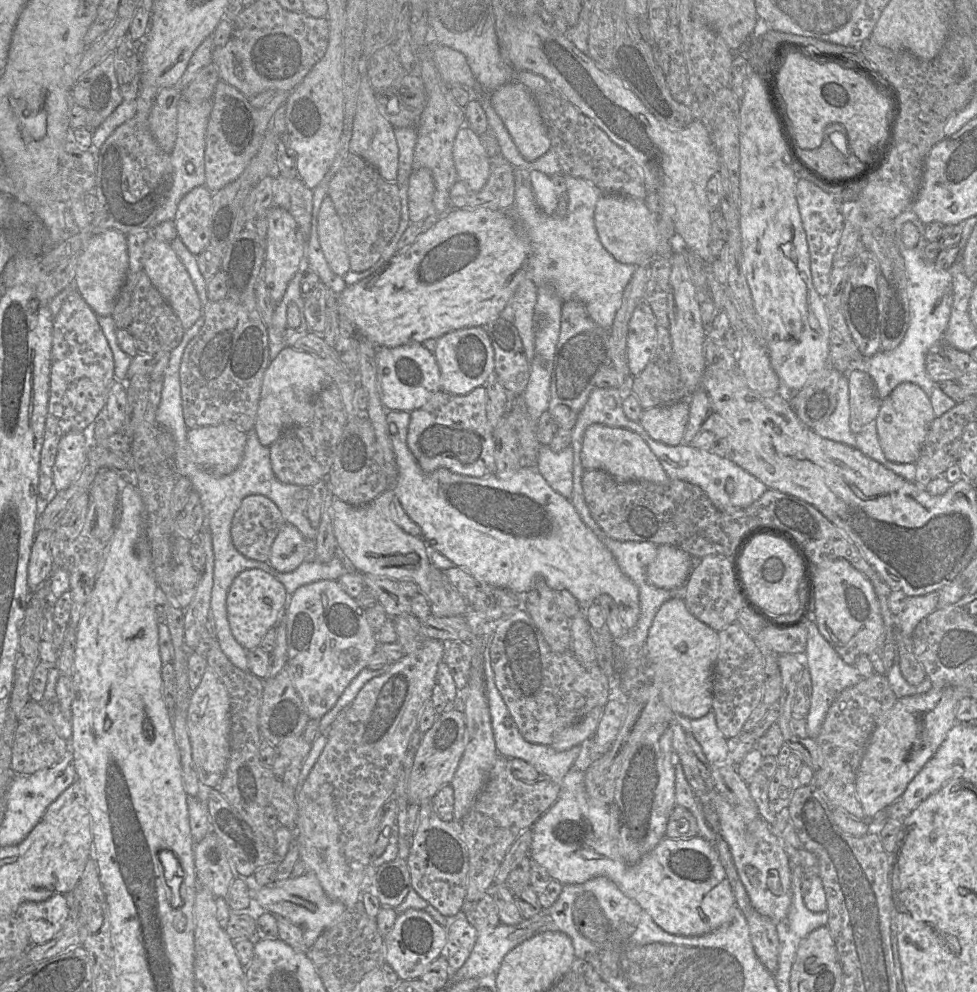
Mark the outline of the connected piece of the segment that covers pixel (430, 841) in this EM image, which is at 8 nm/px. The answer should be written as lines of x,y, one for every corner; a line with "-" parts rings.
431,800
419,805
418,825
412,835
407,864
411,887
422,899
446,917
456,917
462,912
469,871
462,827
459,821
441,820

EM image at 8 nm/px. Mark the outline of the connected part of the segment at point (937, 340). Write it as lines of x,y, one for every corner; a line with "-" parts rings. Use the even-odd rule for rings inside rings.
906,209
905,211
903,211
900,215
898,215
896,218
894,218
893,220
894,222
894,228
895,228
895,232
896,232
896,236
897,236
897,243
899,246
899,250
900,250
900,254
904,259
904,263
905,263
905,269
907,272
907,296
908,296
908,304
909,304
909,325
908,325
908,329
906,331
906,334
902,340
902,342
898,345
898,347
896,347
895,349
891,350
891,351
882,351
880,350
879,352
877,352
875,355
873,355
870,358
865,358
862,365
861,366
854,366
854,367
863,367
863,369
871,376
871,378
874,381
874,384
876,386
876,390
878,393
878,396
881,400
887,398
890,393
901,383
904,382
912,382
916,385
918,385
919,387
921,387
923,389
923,391
929,396
931,396
933,389
936,385
936,383
934,383
930,377
927,374
926,371
926,365
925,365
925,359
926,359
926,355
931,351
931,350
939,350
939,347
941,346
942,343
942,338
944,335
944,332
947,328
949,319
950,319
950,313
951,313
951,307
952,307
952,301
953,301
953,289
952,289
952,277
951,274
949,273
948,270
945,269
941,269
939,267
936,267
935,263
925,263
922,259
922,251
924,249
924,247
926,247
926,245
928,244
928,241
925,239
924,233
925,233
925,224
919,219
919,217
916,215
916,213
911,210
911,209
-
905,222
911,222
913,223
920,234
920,238
918,241
918,244
914,247
914,248
907,248
904,243
901,240
901,230
902,230
902,226

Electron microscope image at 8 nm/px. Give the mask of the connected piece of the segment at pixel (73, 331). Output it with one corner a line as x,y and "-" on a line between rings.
72,289
54,320
49,407
39,469
38,515
56,493
53,466
61,438
73,431
84,431
95,421
116,379
113,352
98,316
77,289

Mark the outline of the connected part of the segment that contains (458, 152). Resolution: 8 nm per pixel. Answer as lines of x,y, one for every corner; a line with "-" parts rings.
469,127
458,130
453,145
453,160
458,180
474,191
480,191
490,175
490,158
481,138

